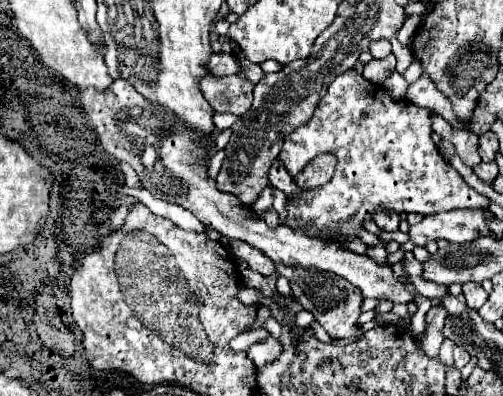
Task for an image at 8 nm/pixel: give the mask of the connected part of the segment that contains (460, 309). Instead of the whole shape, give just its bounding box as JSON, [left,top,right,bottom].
[442,298,470,314]

